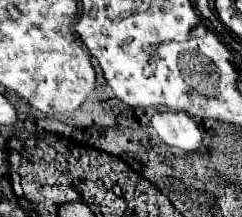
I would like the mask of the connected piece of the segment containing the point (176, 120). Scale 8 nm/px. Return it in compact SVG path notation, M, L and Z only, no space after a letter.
M156 112L150 126L168 144L184 152L196 152L202 146L202 126L186 112Z

